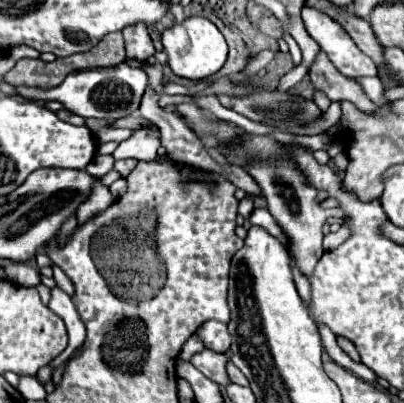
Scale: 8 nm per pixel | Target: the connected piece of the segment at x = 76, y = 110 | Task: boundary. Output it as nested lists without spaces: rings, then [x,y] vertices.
[[[124,62],[114,68],[72,72],[60,86],[50,88],[50,90],[18,86],[16,94],[20,94],[26,100],[56,100],[66,110],[70,110],[72,114],[78,114],[82,118],[126,118],[138,110],[146,86],[148,86],[148,74],[144,70],[132,68]]]

